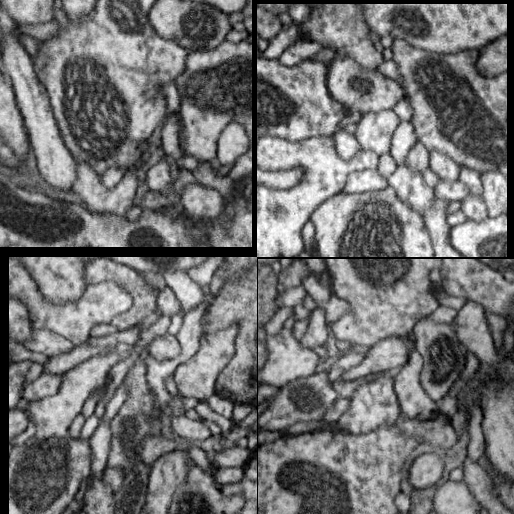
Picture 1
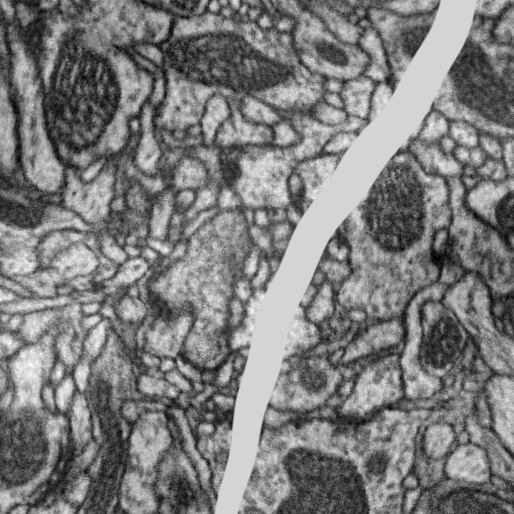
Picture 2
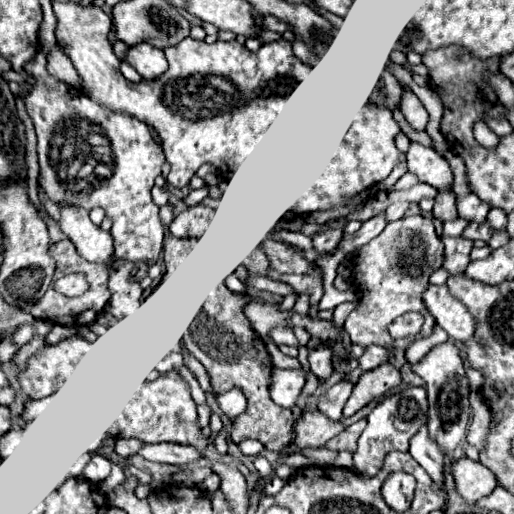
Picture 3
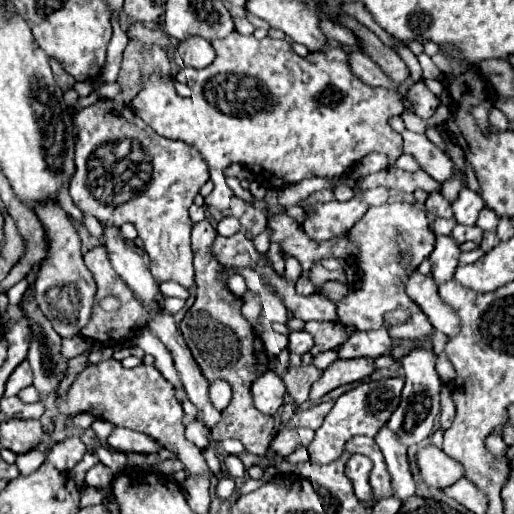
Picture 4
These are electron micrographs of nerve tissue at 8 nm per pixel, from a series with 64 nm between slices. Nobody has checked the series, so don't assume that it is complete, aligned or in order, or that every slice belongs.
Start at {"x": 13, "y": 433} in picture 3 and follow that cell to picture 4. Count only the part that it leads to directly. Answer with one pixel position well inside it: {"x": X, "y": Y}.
{"x": 29, "y": 463}

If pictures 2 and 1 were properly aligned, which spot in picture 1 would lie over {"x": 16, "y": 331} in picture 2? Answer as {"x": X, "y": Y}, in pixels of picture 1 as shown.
{"x": 44, "y": 381}

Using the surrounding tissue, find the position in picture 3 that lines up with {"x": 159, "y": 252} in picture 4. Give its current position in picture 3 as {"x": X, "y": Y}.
{"x": 126, "y": 236}

